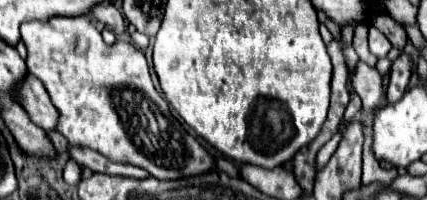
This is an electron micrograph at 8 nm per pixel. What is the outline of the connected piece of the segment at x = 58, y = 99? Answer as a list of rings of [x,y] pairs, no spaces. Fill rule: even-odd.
[[[76,16],[76,18],[50,18],[48,22],[24,22],[20,26],[20,32],[22,32],[22,42],[26,44],[28,48],[28,58],[26,58],[26,66],[30,68],[30,74],[34,74],[36,78],[42,80],[44,88],[48,90],[50,98],[52,98],[52,104],[58,108],[60,112],[60,120],[58,120],[58,132],[62,136],[68,138],[70,144],[86,144],[86,148],[94,148],[98,150],[100,154],[104,154],[106,158],[114,160],[114,162],[128,162],[128,164],[134,164],[134,166],[140,166],[144,170],[150,172],[150,176],[158,178],[158,180],[178,180],[182,176],[202,176],[202,172],[214,172],[216,170],[216,158],[194,138],[190,136],[182,124],[172,116],[172,112],[168,110],[168,102],[158,94],[158,90],[154,88],[152,84],[152,76],[150,76],[150,70],[148,70],[148,62],[146,62],[146,56],[140,48],[132,46],[130,42],[122,42],[118,40],[116,44],[106,44],[102,40],[102,34],[94,28],[94,24],[90,20],[86,20],[84,16]]]

